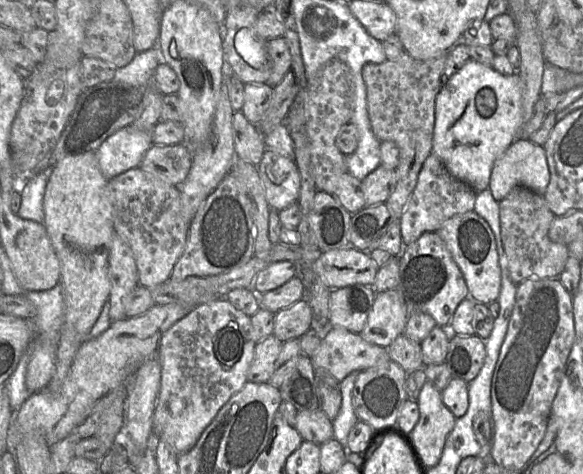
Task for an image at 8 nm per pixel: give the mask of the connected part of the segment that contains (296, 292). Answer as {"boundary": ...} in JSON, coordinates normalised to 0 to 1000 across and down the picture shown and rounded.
{"boundary":[[[508,582],[480,605],[444,622],[446,648],[473,662],[480,654],[525,629],[525,612],[520,593]]]}

